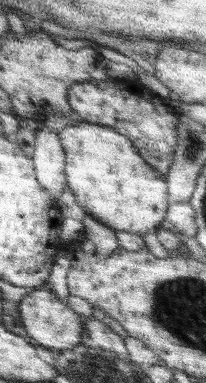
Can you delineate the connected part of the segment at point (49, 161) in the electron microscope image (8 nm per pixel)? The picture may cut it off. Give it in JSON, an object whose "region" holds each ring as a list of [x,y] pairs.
{"region":[[[45,125],[35,134],[36,150],[32,154],[36,180],[54,199],[58,200],[67,186],[65,179],[66,152],[56,131]]]}

